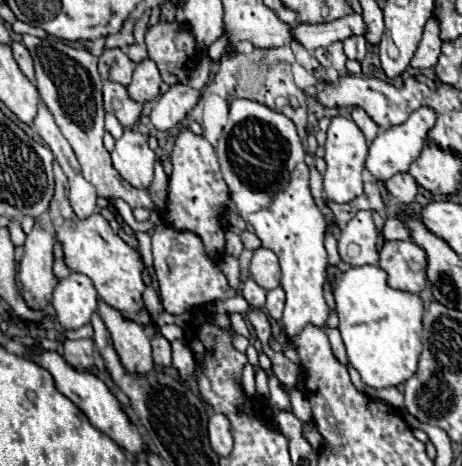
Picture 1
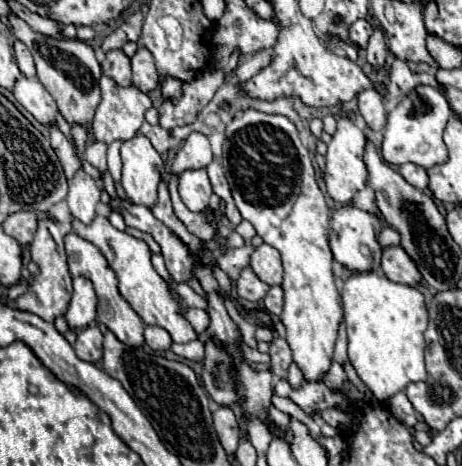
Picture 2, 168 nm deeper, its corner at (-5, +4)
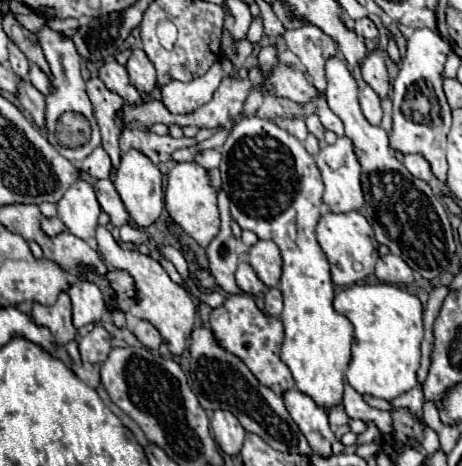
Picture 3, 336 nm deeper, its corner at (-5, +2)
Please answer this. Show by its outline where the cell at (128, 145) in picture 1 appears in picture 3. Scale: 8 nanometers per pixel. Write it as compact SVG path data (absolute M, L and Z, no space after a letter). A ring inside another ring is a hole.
M127 151L121 157L121 167L115 177L115 189L135 225L147 227L159 219L163 211L163 173L147 155L141 155L141 151Z

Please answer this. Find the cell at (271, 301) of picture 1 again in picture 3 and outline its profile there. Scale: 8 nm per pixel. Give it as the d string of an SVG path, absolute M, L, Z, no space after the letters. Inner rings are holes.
M277 287L267 289L267 293L265 293L265 309L273 317L281 315L281 311L283 311L283 297L281 297L281 291Z

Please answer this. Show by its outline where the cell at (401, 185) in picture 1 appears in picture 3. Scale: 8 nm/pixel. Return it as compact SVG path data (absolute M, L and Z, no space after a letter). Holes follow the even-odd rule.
M405 155L403 163L405 163L407 171L409 171L413 177L417 177L417 179L421 179L421 181L425 181L425 183L429 183L429 181L433 179L433 173L431 173L431 169L429 169L429 163L427 163L421 155Z

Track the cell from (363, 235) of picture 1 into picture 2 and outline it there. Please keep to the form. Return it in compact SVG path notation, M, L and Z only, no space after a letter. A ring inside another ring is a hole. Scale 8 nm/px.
M343 205L333 209L331 213L331 233L329 233L329 247L337 263L343 267L363 273L363 271L373 271L379 273L379 263L381 263L381 245L377 240L378 234L382 228L382 220L371 215L367 211L361 211L353 205Z

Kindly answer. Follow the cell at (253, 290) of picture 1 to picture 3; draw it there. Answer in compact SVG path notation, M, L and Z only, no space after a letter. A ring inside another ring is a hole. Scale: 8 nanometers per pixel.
M239 263L237 273L235 273L235 281L237 281L239 289L249 295L259 295L265 289L265 285L259 281L259 277L255 275L255 271L251 269L249 263Z

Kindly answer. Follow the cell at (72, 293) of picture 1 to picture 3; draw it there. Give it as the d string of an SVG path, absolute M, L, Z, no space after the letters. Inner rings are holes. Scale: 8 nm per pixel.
M77 279L69 287L69 297L73 303L73 325L79 329L83 325L101 321L105 313L105 301L95 283Z

